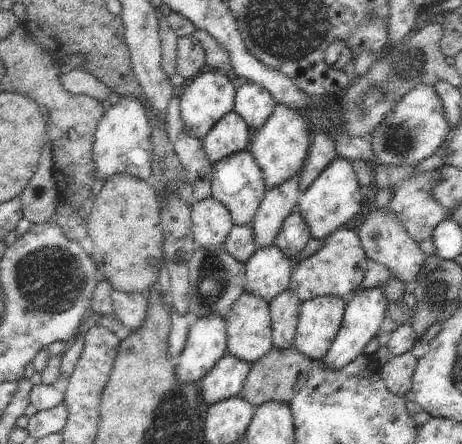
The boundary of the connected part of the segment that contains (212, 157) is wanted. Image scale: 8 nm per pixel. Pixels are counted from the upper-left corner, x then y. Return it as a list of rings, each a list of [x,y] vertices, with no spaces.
[[[232,111],[214,125],[203,140],[203,147],[208,161],[214,165],[229,156],[244,152],[251,138],[252,131],[246,121],[236,111]]]

